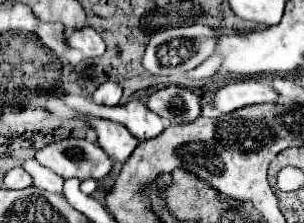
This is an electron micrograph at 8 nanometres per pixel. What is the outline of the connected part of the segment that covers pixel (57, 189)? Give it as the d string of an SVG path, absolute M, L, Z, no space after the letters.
M25 160L21 164L21 168L25 172L31 174L33 178L33 186L37 188L43 188L43 190L49 190L49 192L55 192L55 194L61 194L63 192L63 178L59 178L55 172L39 166L39 162L35 160Z

